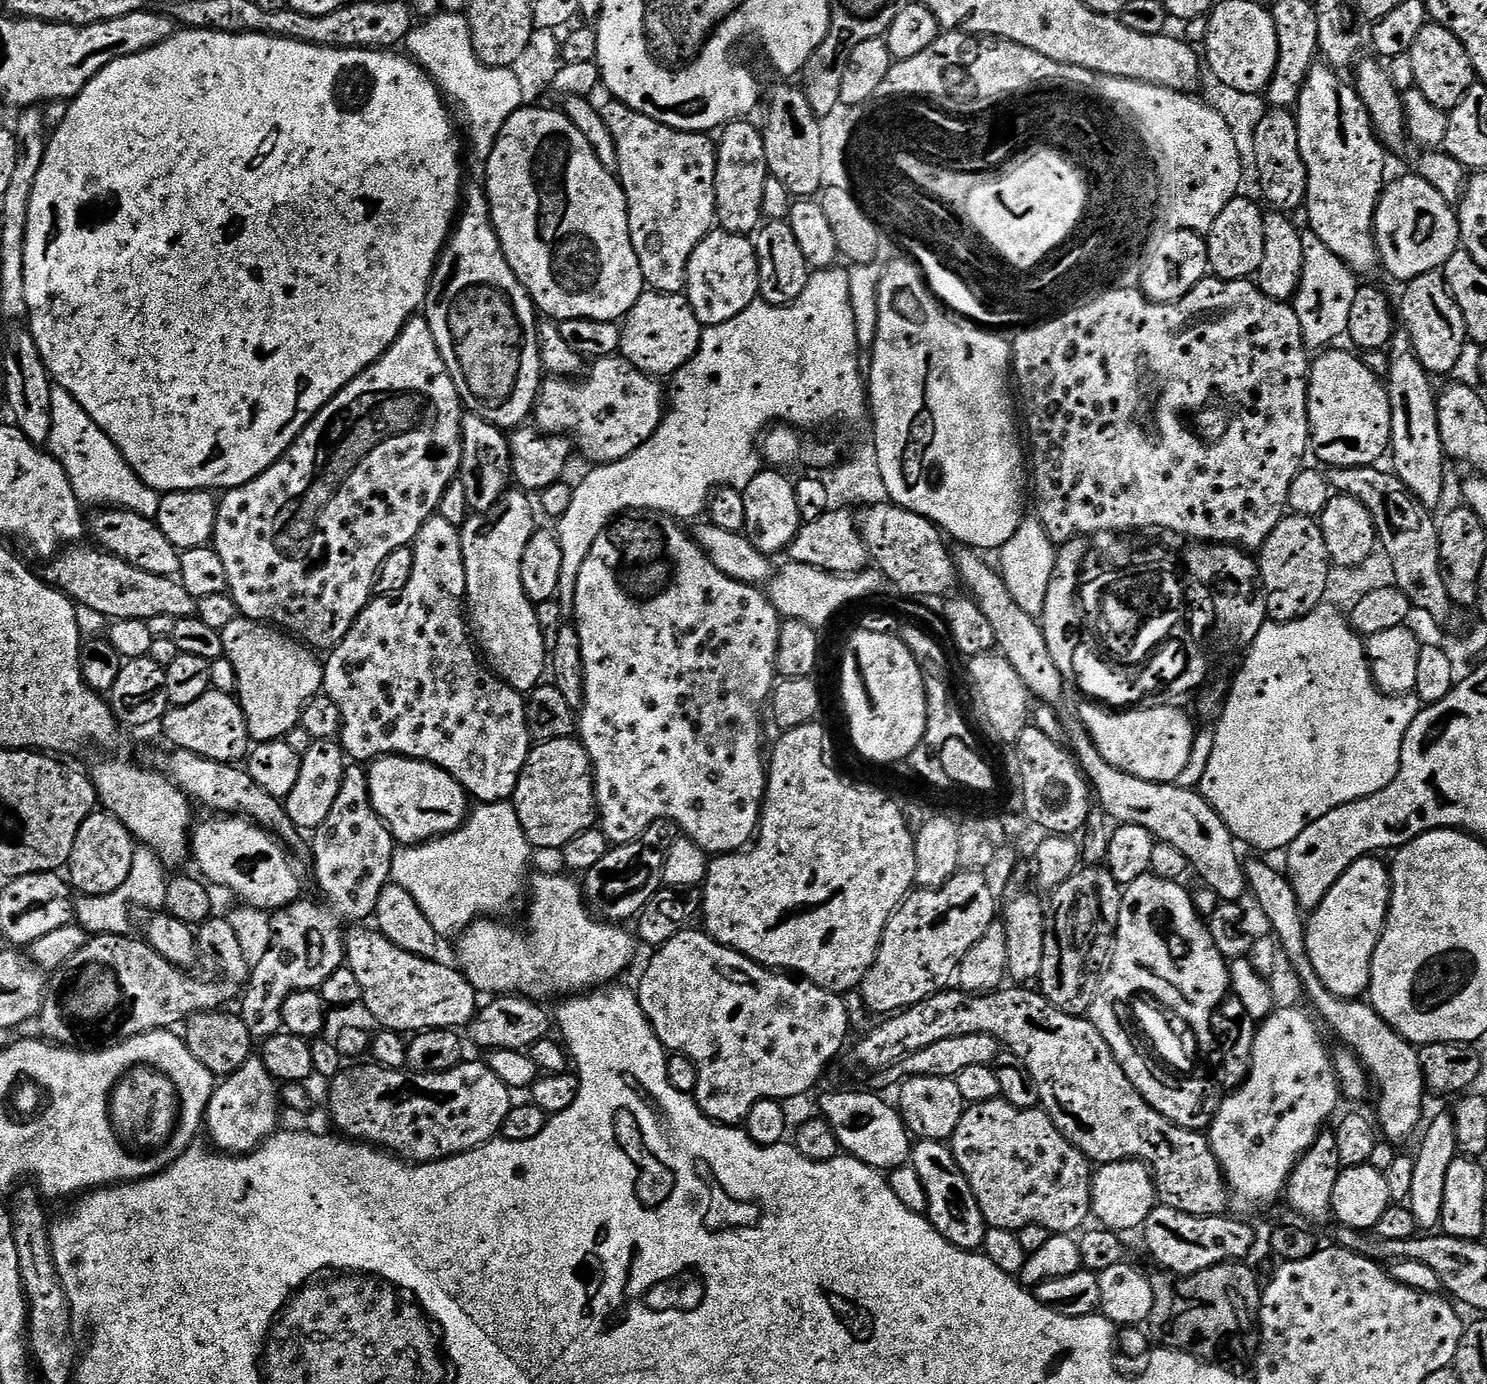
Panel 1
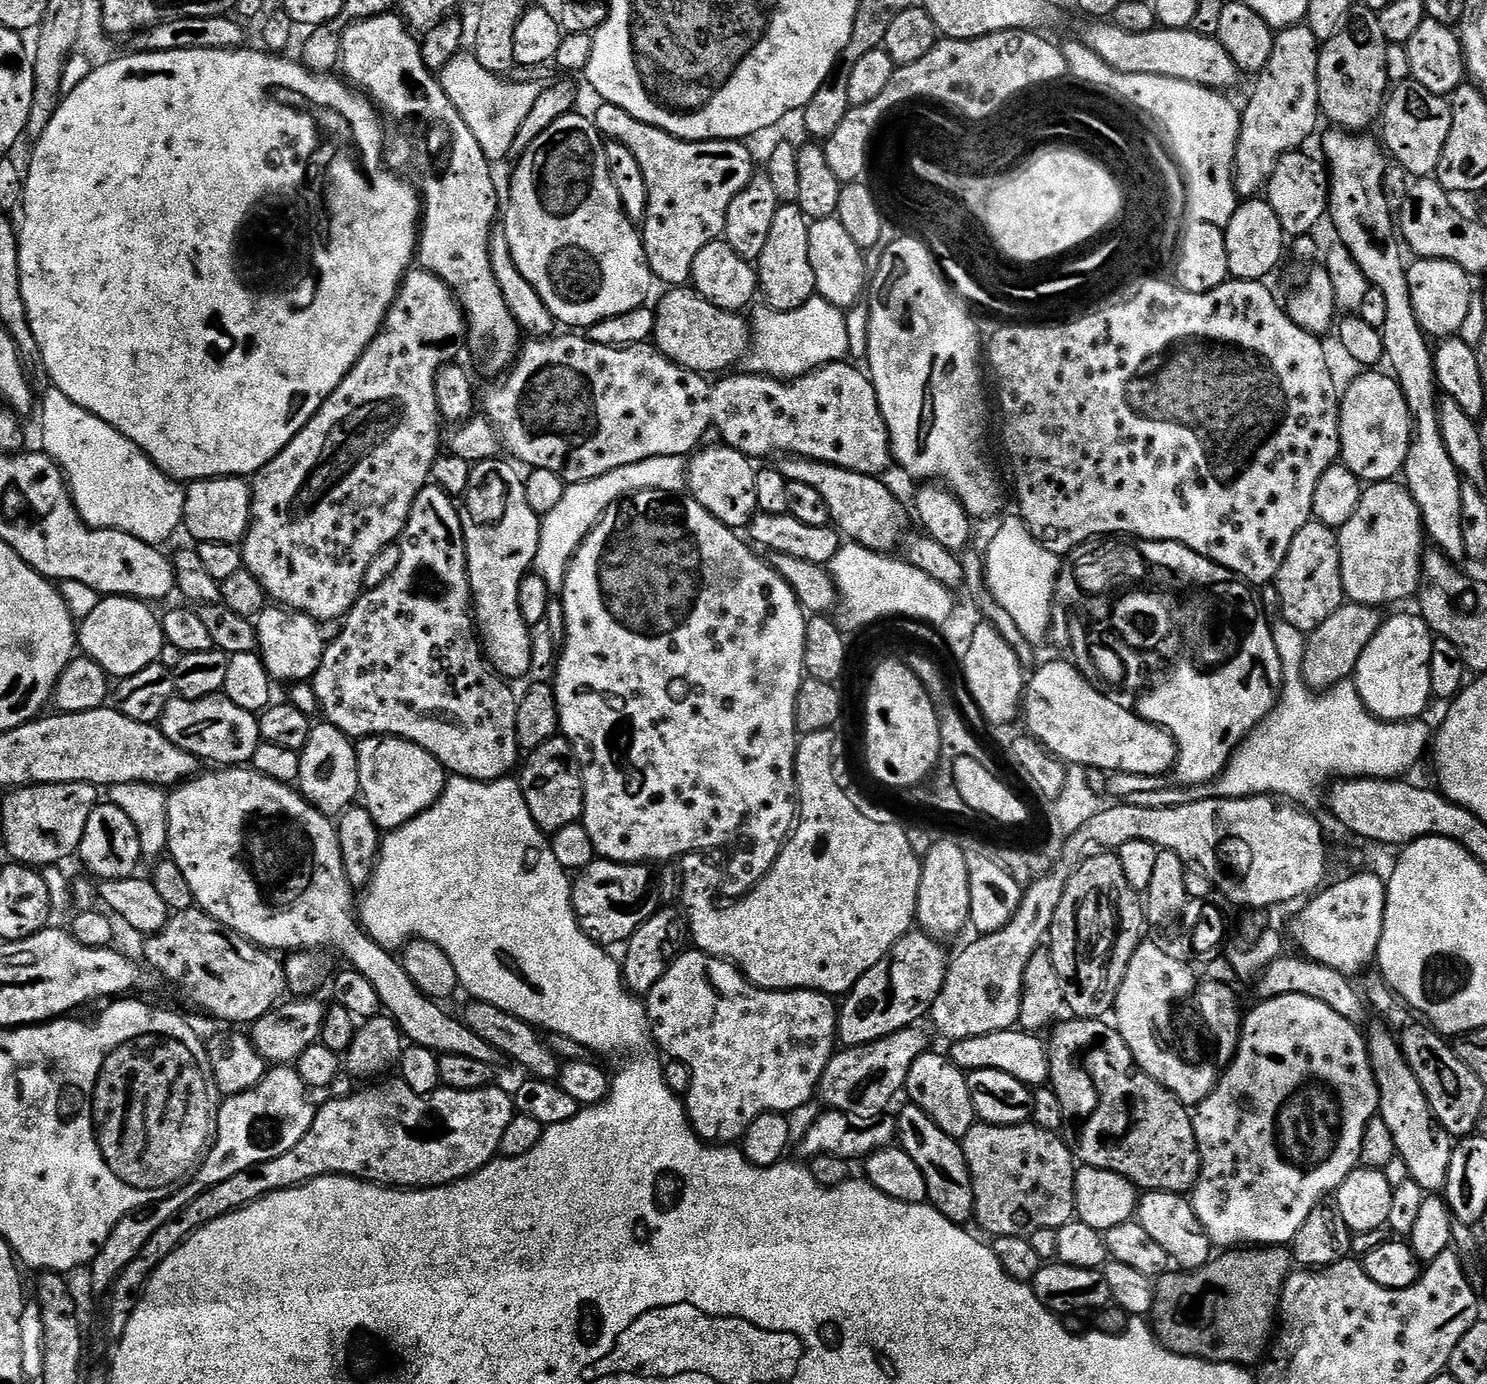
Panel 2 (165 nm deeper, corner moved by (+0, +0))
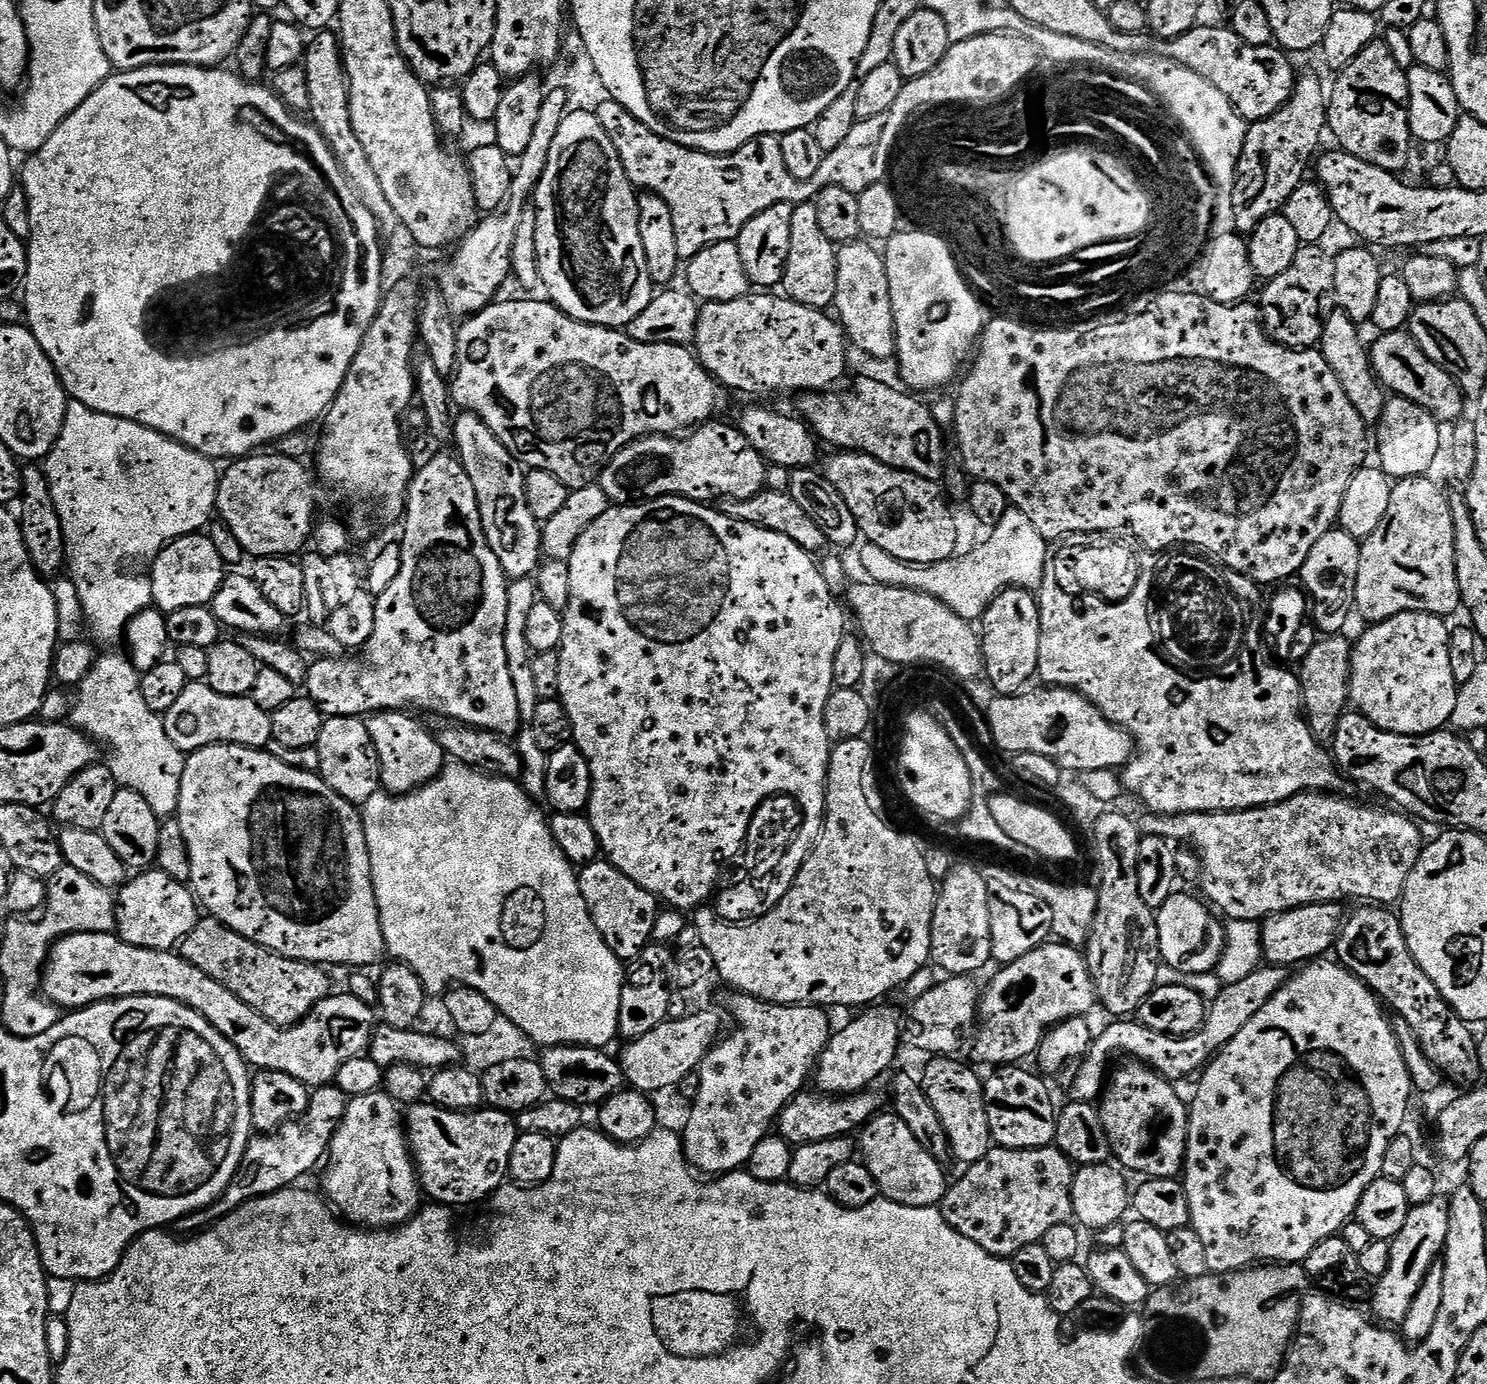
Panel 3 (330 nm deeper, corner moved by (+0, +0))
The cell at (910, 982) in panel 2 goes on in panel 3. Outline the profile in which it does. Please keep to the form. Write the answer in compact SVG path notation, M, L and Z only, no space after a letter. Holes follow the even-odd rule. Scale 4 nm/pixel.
M868 1006L859 1014L853 1015L852 1020L846 1026L846 1030L833 1032L828 1038L828 1044L814 1069L814 1084L824 1094L851 1094L863 1089L871 1080L876 1080L896 1060L896 1051L900 1048L900 1032L902 1036L902 1024L900 1028L900 1016L892 1008L880 1008L884 1006Z

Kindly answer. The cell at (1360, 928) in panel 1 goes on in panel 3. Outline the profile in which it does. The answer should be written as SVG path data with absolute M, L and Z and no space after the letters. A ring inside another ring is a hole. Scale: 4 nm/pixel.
M1336 902L1303 905L1265 919L1261 934L1263 959L1272 966L1300 966L1331 953L1342 927L1340 907Z

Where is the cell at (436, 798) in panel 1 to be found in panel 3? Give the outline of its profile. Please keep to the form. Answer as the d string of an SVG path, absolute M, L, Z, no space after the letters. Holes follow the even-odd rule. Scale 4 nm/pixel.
M404 710L374 712L367 717L366 723L380 768L379 787L389 794L407 794L423 788L446 767L442 746L438 746L435 735L431 731L427 732L415 718L415 715Z

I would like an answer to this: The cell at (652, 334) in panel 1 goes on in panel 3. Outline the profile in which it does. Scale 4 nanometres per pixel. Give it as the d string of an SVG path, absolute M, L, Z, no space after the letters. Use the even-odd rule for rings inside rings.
M749 294L742 298L734 298L730 302L708 302L701 307L700 317L696 323L696 339L694 341L694 355L700 364L712 377L717 380L725 389L733 388L736 392L796 392L803 394L806 392L823 392L831 389L844 376L844 367L848 364L848 352L846 347L846 337L844 329L841 328L840 321L833 318L827 311L810 306L802 306L798 302L788 299L783 294Z

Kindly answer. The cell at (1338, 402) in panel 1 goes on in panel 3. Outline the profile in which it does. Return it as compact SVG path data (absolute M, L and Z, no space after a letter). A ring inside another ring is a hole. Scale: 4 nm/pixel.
M1401 396L1385 399L1380 422L1374 428L1374 444L1380 447L1379 467L1396 480L1428 476L1440 452L1440 431L1441 425L1422 406Z

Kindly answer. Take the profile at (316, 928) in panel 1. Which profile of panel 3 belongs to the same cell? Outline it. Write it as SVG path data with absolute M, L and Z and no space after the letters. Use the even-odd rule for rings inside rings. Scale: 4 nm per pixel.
M321 1086L315 1089L311 1093L307 1112L295 1122L289 1122L271 1134L253 1135L244 1152L244 1161L239 1161L239 1171L247 1174L251 1168L306 1168L312 1172L317 1167L316 1163L329 1151L332 1136L348 1109L348 1101L349 1097L341 1088Z

